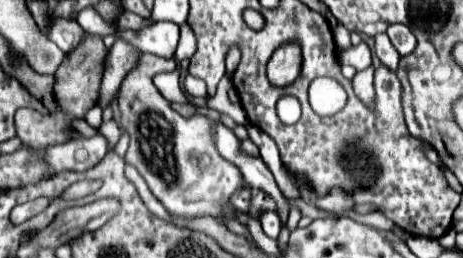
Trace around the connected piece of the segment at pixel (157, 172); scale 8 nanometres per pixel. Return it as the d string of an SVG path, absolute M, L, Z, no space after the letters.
M140 54L138 64L124 76L122 86L118 90L118 110L122 116L122 128L130 136L130 146L124 156L128 164L132 164L142 178L146 180L152 194L166 206L166 210L180 218L194 218L194 216L214 216L222 222L228 222L222 218L222 204L226 204L234 190L246 186L242 180L242 174L238 168L230 162L226 162L220 152L214 148L214 132L210 132L210 122L206 116L190 116L184 118L176 110L170 108L168 100L158 92L152 78L158 72L172 72L176 68L176 60L166 60L154 54Z

